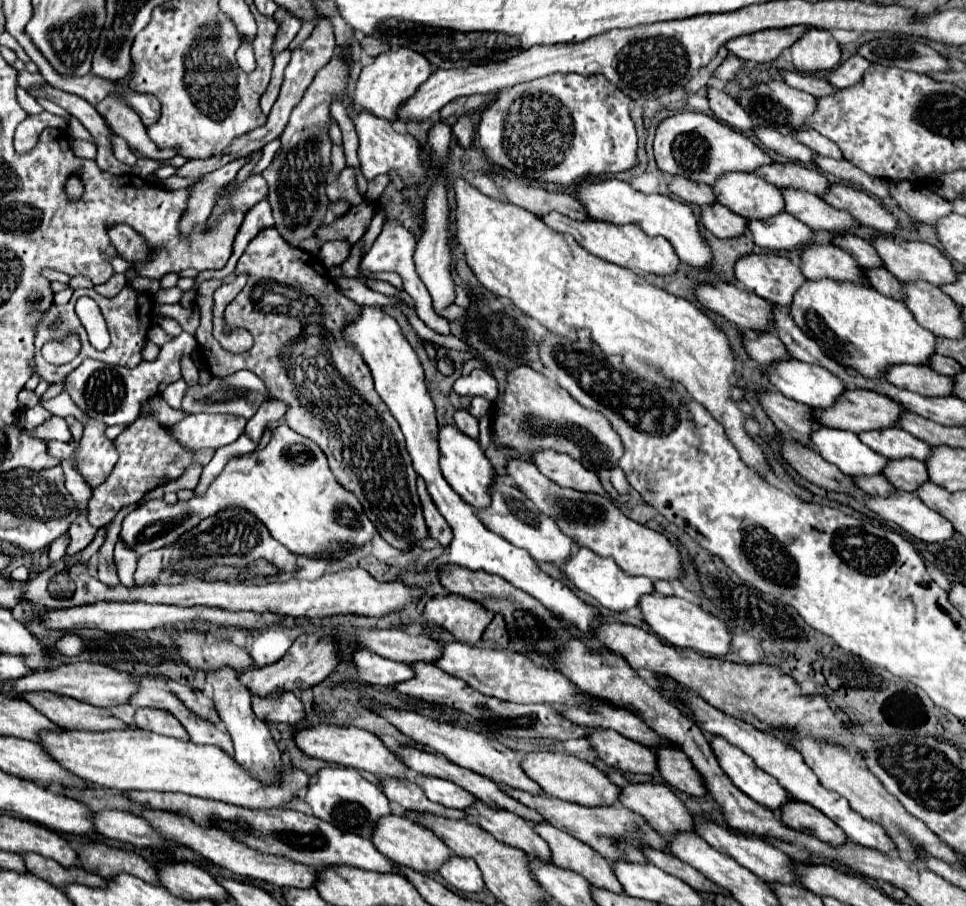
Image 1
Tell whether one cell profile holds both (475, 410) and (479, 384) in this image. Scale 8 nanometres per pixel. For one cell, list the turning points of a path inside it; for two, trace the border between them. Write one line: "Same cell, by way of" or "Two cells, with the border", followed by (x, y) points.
Two cells, with the border (473, 398), (475, 396), (483, 397), (492, 405)

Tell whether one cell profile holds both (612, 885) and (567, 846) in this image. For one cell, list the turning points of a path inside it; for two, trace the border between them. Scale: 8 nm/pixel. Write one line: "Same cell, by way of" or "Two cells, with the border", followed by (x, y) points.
Same cell, by way of (589, 869)

